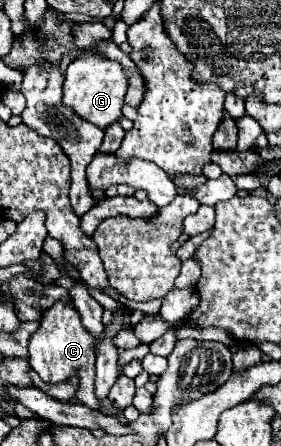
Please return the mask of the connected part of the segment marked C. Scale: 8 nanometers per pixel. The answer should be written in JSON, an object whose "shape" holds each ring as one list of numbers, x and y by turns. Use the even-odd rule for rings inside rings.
{"shape":[[56,302,50,308,42,312,40,328,30,336,30,366,38,372,38,376,48,384,58,384,68,380,70,376,80,376,80,388,78,388,78,400,86,404,88,408,98,410,102,402,94,396,94,372,92,364,96,360,94,354,94,340,88,336,88,330,80,324,80,314,76,308,72,308,70,302]]}

